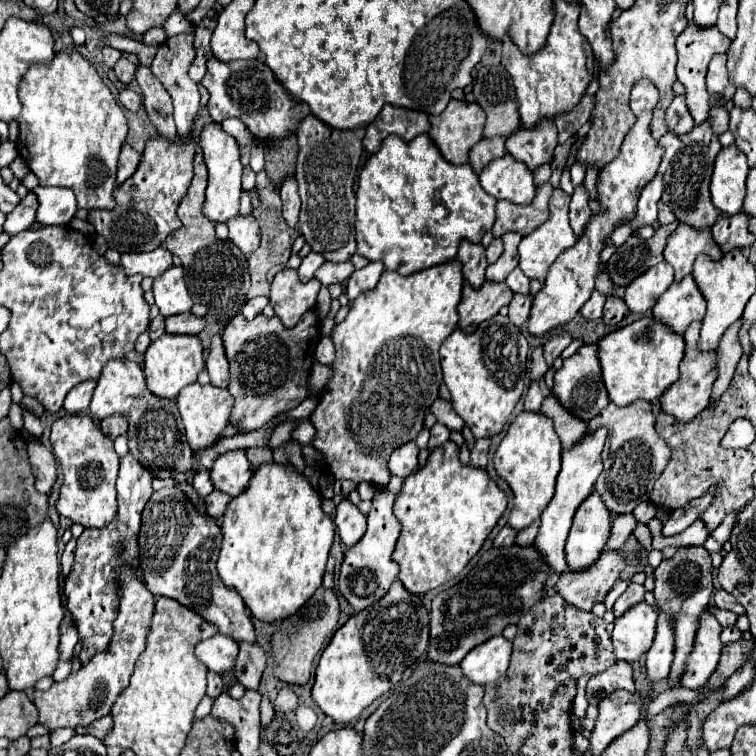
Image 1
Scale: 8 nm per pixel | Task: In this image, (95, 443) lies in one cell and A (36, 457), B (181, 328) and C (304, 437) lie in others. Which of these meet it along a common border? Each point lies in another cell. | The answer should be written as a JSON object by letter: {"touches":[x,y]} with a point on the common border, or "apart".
{"A":{"touches":[55,458]},"B":"apart","C":"apart"}

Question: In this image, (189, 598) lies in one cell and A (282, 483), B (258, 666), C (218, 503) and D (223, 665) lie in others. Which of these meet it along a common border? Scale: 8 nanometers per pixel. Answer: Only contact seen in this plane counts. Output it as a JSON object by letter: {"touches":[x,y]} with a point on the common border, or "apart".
{"A":{"touches":[221,577]},"B":{"touches":[248,642]},"C":{"touches":[213,518]},"D":{"touches":[229,637]}}

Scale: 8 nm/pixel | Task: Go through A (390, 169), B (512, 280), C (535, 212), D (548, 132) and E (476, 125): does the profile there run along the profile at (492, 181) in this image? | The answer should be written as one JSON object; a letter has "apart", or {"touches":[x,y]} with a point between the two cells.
{"A":{"touches":[485,190]},"B":"apart","C":{"touches":[519,203]},"D":{"touches":[520,160]},"E":"apart"}

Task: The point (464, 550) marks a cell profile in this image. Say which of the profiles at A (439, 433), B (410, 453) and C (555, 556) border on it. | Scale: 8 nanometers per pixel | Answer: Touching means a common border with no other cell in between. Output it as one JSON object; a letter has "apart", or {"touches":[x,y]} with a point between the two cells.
{"A":{"touches":[440,444]},"B":{"touches":[410,474]},"C":"apart"}

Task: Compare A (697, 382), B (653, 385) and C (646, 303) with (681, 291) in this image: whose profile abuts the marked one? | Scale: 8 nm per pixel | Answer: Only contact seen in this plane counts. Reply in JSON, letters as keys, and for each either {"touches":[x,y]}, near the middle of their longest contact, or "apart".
{"A":{"touches":[689,326]},"B":{"touches":[666,326]},"C":{"touches":[662,294]}}

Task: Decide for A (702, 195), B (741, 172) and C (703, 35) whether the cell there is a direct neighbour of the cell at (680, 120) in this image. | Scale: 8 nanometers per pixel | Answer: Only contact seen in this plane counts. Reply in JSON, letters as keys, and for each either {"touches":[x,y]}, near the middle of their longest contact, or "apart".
{"A":{"touches":[689,131]},"B":"apart","C":{"touches":[689,110]}}

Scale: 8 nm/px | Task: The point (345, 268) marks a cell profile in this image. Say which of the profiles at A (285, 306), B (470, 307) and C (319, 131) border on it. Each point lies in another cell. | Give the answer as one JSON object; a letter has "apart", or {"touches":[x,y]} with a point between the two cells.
{"A":{"touches":[319,281]},"B":"apart","C":{"touches":[337,261]}}

